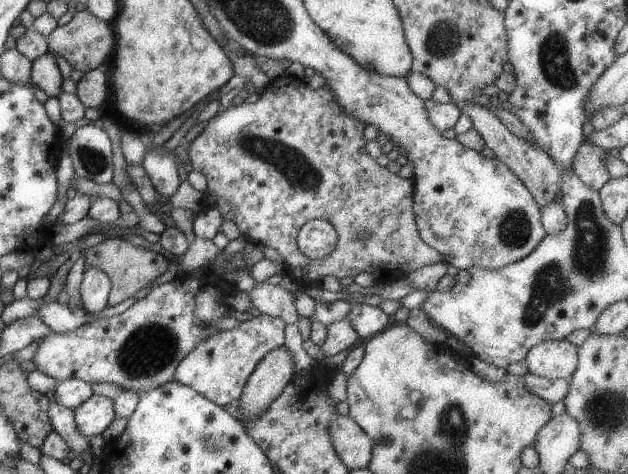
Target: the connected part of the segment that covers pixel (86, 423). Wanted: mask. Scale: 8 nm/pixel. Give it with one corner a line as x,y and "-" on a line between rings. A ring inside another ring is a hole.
96,394
73,410
76,433
87,439
101,434
114,417
112,401

